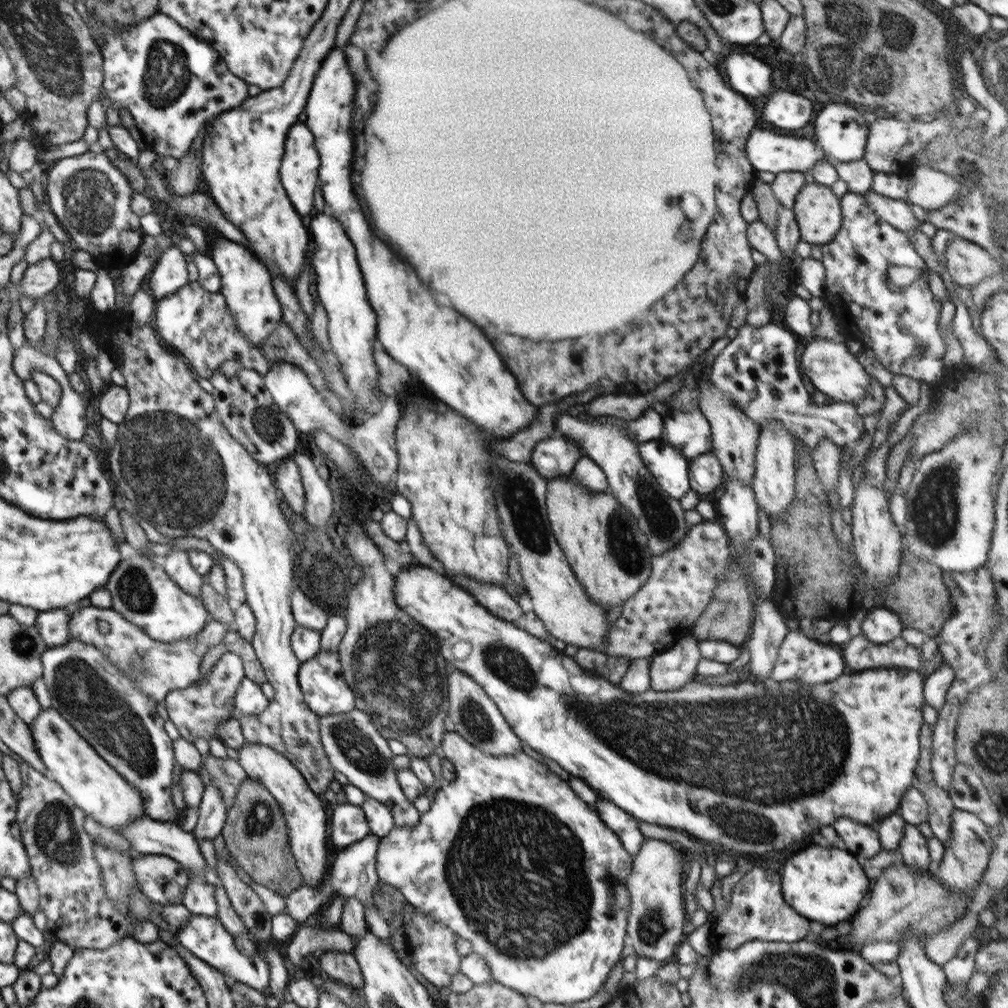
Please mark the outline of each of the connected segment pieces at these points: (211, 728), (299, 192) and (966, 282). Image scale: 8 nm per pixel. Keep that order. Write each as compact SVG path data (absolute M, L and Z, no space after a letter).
M232 652L222 654L210 668L206 682L193 683L188 688L170 691L164 700L170 720L180 736L188 742L196 738L217 738L217 726L223 720L231 719L231 708L235 704L235 694L245 677L242 658Z
M298 122L290 127L284 142L284 155L280 167L282 186L302 217L314 208L314 193L319 182L320 156L315 148L315 138L306 123Z
M962 237L952 238L947 244L945 257L954 284L970 290L994 274L1004 274L992 254Z

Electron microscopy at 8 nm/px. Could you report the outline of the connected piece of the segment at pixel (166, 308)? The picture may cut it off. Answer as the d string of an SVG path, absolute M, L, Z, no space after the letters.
M192 281L180 288L178 292L157 301L151 324L157 330L158 337L187 361L197 378L210 379L213 372L226 361L236 361L244 368L256 371L260 376L264 376L271 369L272 363L262 354L258 345L247 340L245 334L235 325L234 317L227 308L224 295L207 292L198 281Z

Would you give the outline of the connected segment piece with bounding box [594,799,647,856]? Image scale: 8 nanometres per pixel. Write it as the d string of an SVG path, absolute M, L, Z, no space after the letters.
M598 799L594 808L598 811L602 822L618 835L623 847L632 856L638 854L647 838L640 833L637 818L608 800Z

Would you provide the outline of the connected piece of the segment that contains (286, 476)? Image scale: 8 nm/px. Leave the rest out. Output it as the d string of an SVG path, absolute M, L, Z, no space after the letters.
M284 458L274 473L277 487L282 491L284 501L296 513L304 514L306 496L299 466L292 458Z

